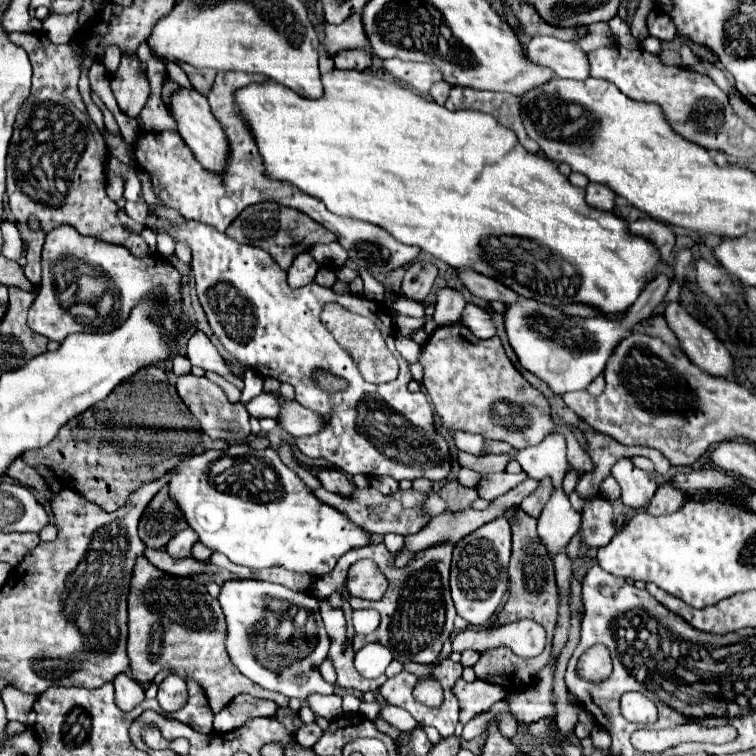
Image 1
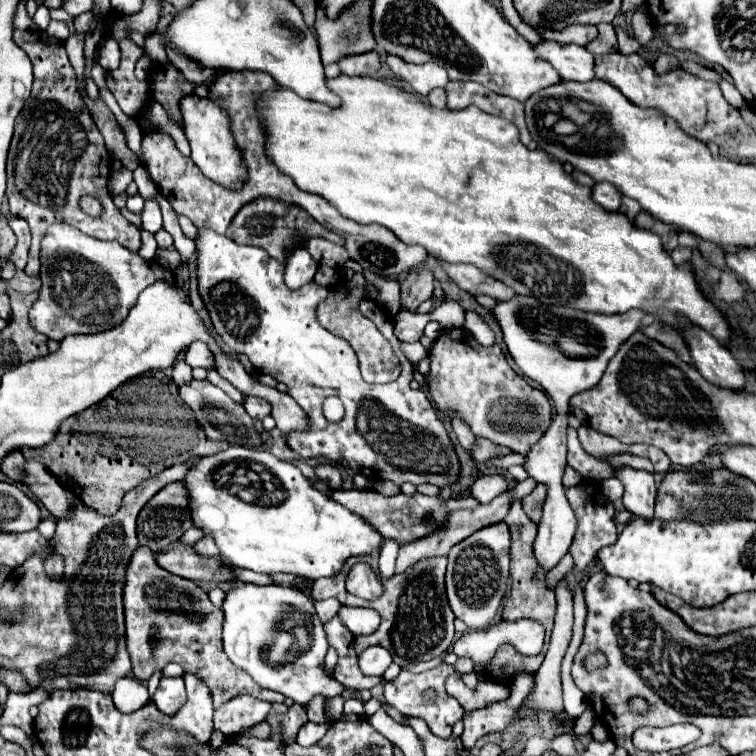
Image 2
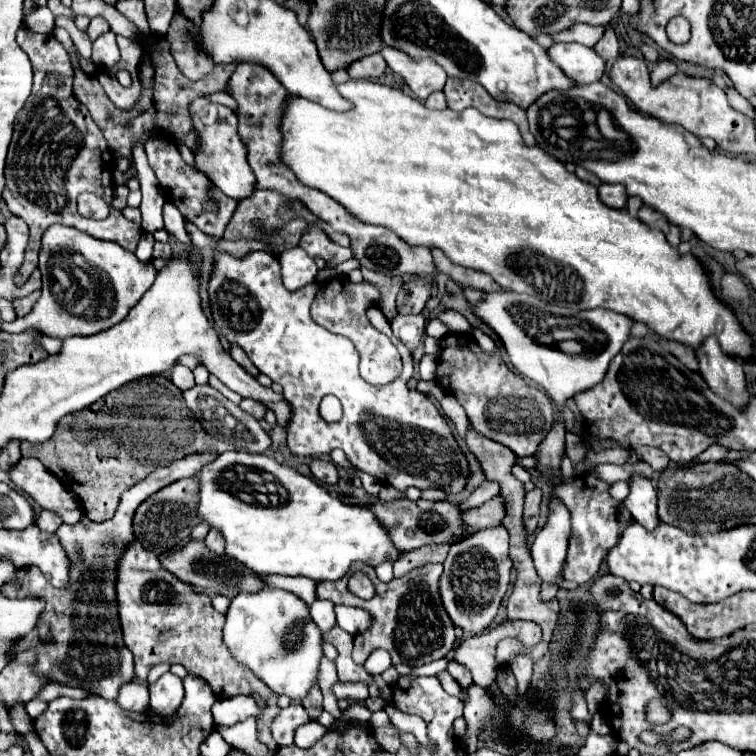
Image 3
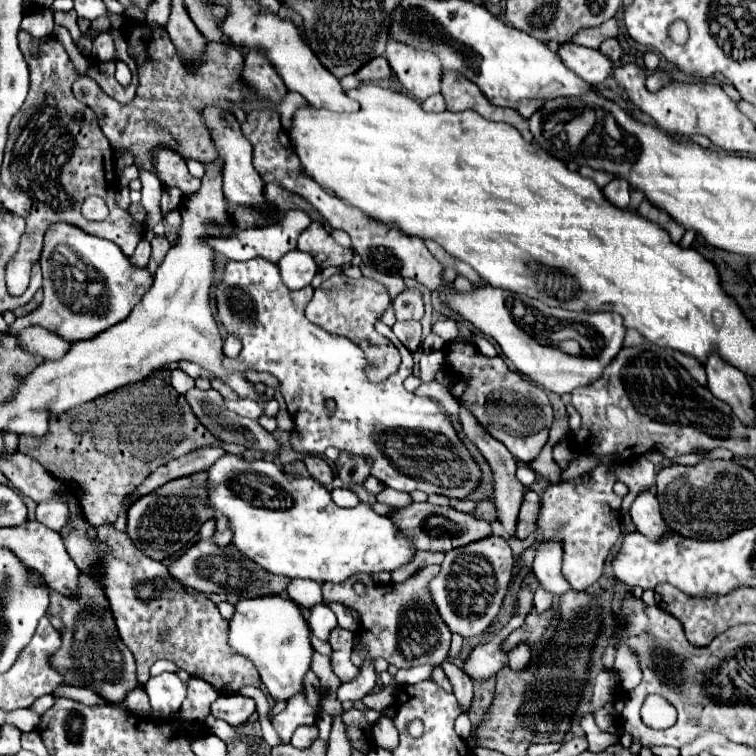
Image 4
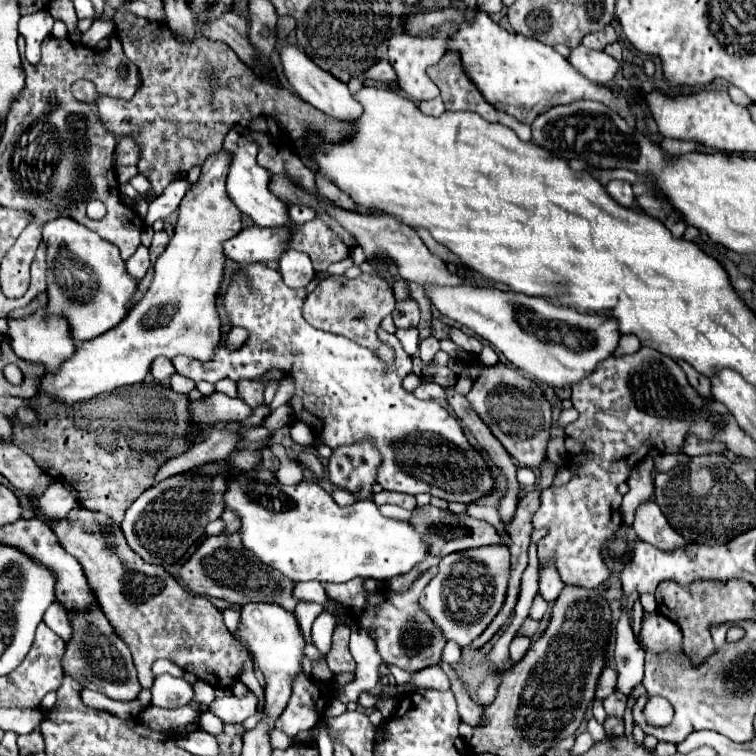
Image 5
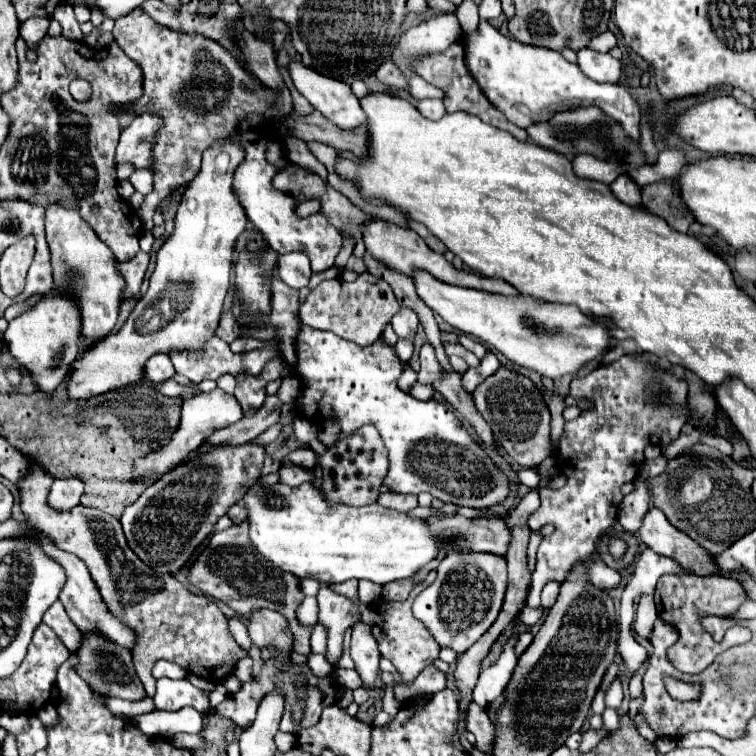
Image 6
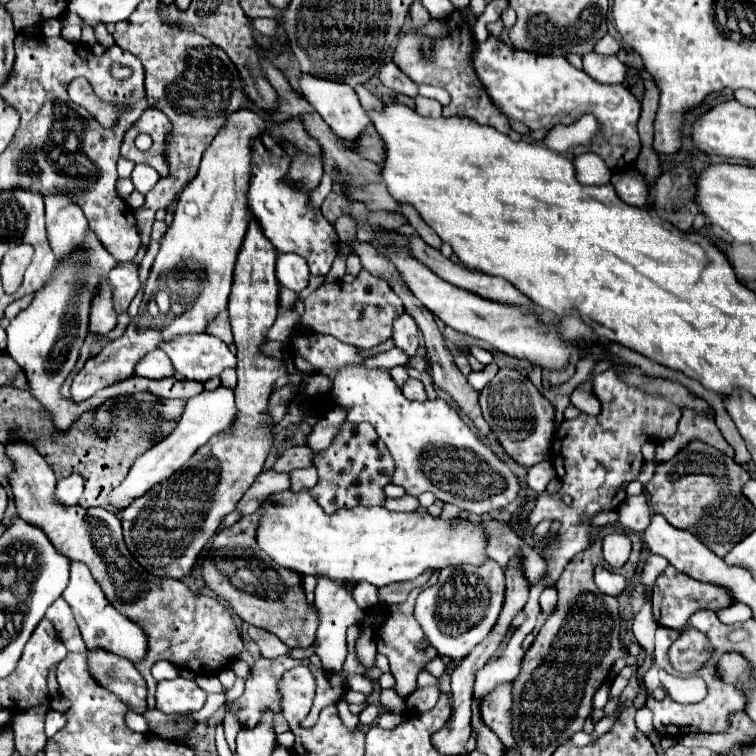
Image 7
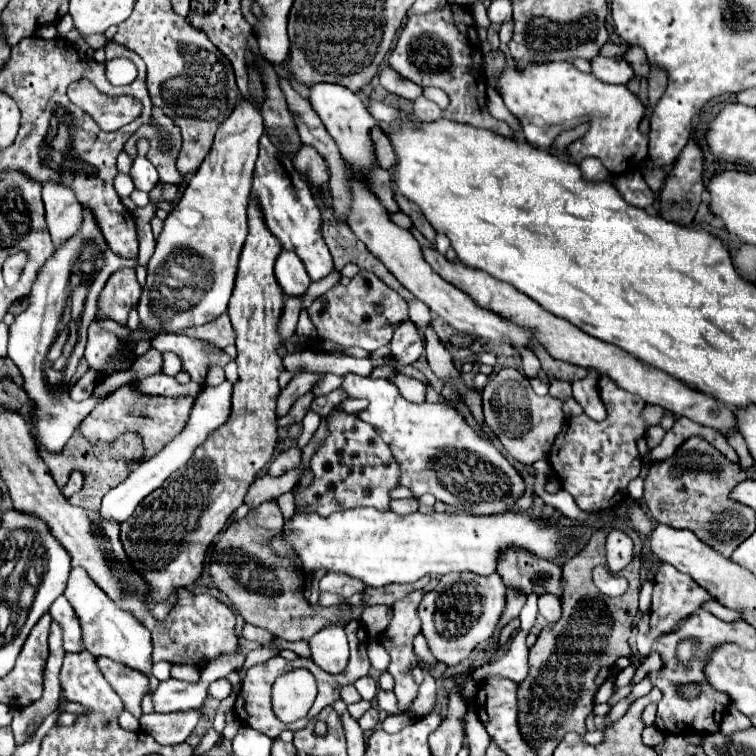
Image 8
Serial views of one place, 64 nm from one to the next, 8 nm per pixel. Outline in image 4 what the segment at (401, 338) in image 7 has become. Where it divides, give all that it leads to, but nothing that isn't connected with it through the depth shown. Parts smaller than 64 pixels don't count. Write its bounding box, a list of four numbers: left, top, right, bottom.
[394,288,424,320]

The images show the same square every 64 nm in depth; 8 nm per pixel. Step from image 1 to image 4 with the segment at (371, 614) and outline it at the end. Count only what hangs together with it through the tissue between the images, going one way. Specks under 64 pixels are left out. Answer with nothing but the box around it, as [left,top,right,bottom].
[326,602,360,632]

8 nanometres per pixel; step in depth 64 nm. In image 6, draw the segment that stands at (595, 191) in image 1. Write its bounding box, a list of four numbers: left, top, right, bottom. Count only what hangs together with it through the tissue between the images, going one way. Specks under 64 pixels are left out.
[610,174,642,206]

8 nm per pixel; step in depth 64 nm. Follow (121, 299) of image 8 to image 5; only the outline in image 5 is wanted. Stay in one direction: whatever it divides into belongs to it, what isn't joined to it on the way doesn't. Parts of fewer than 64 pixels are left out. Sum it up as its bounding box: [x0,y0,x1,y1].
[126,246,150,282]

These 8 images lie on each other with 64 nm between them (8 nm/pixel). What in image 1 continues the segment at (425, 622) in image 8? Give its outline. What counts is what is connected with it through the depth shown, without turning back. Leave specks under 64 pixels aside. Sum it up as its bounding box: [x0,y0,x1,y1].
[450,516,510,626]

